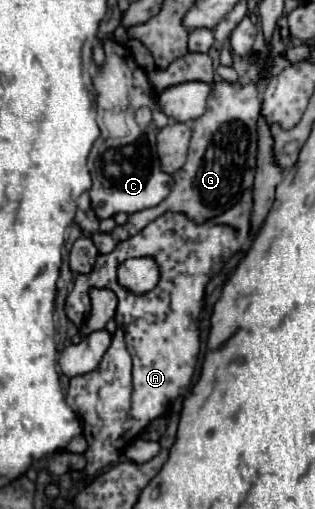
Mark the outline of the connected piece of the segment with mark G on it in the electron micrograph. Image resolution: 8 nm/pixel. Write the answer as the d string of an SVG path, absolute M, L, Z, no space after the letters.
M215 82L211 96L207 100L207 112L195 120L189 156L181 170L173 174L175 186L171 194L153 208L139 210L129 216L127 224L115 226L111 232L95 232L93 242L99 252L113 252L113 244L133 232L141 232L145 224L153 222L163 212L183 212L193 222L211 220L221 212L233 208L243 192L253 186L253 176L257 168L257 144L259 144L259 86L257 82L239 86L231 82Z

